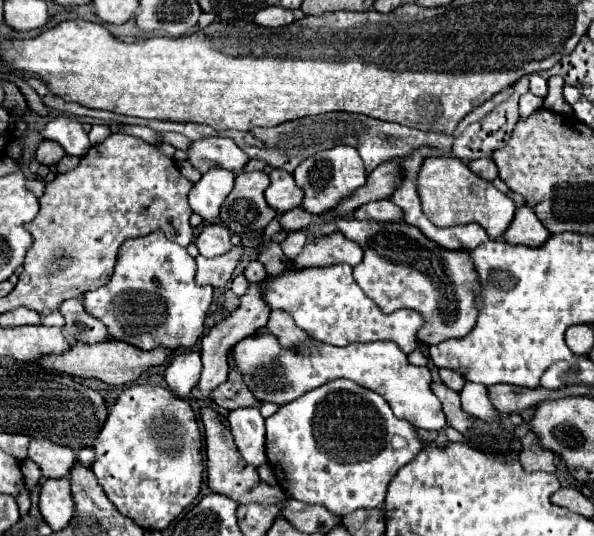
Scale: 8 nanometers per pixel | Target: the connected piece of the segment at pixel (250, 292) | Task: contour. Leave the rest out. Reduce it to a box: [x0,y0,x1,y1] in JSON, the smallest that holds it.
[198,284,270,396]

